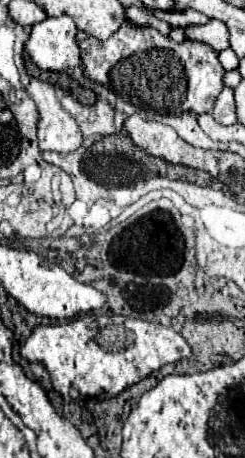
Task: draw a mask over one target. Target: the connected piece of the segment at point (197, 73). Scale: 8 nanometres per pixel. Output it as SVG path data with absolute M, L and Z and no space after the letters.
M129 20L107 40L97 40L89 34L83 38L83 32L77 32L75 40L81 48L85 78L113 90L141 110L175 114L185 106L185 110L189 108L195 114L207 114L223 88L225 70L219 64L217 52L195 40L177 44L155 28L135 26Z

